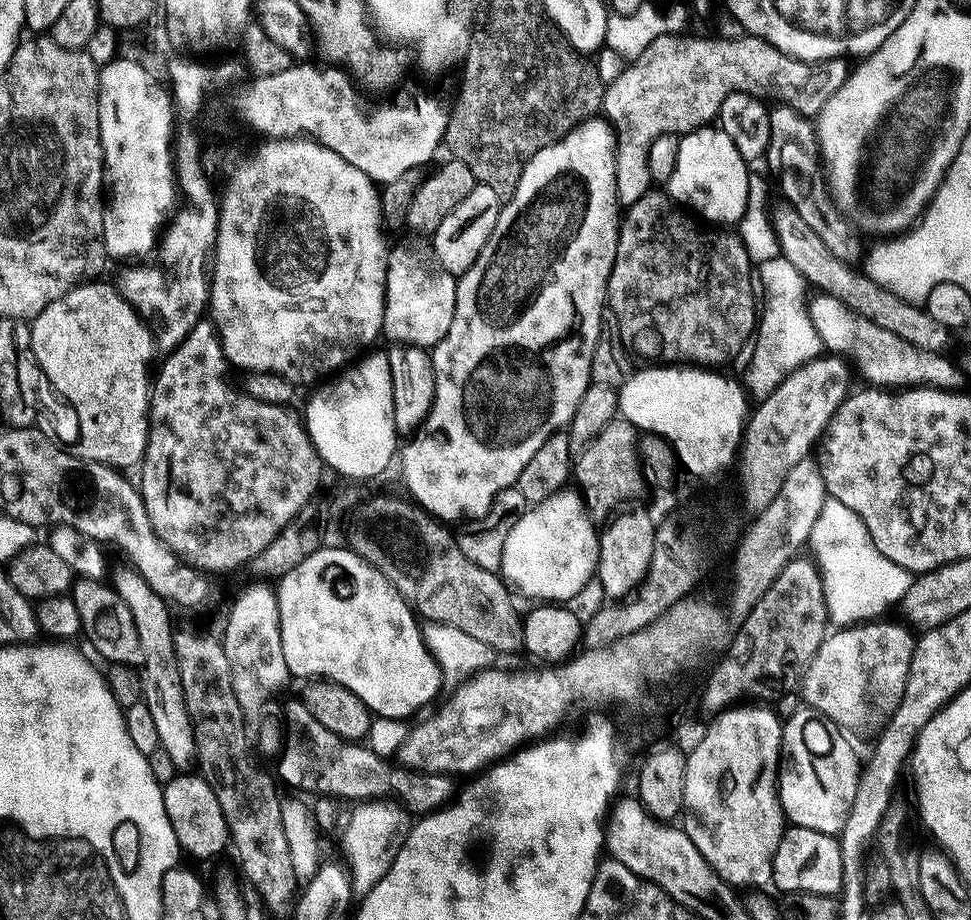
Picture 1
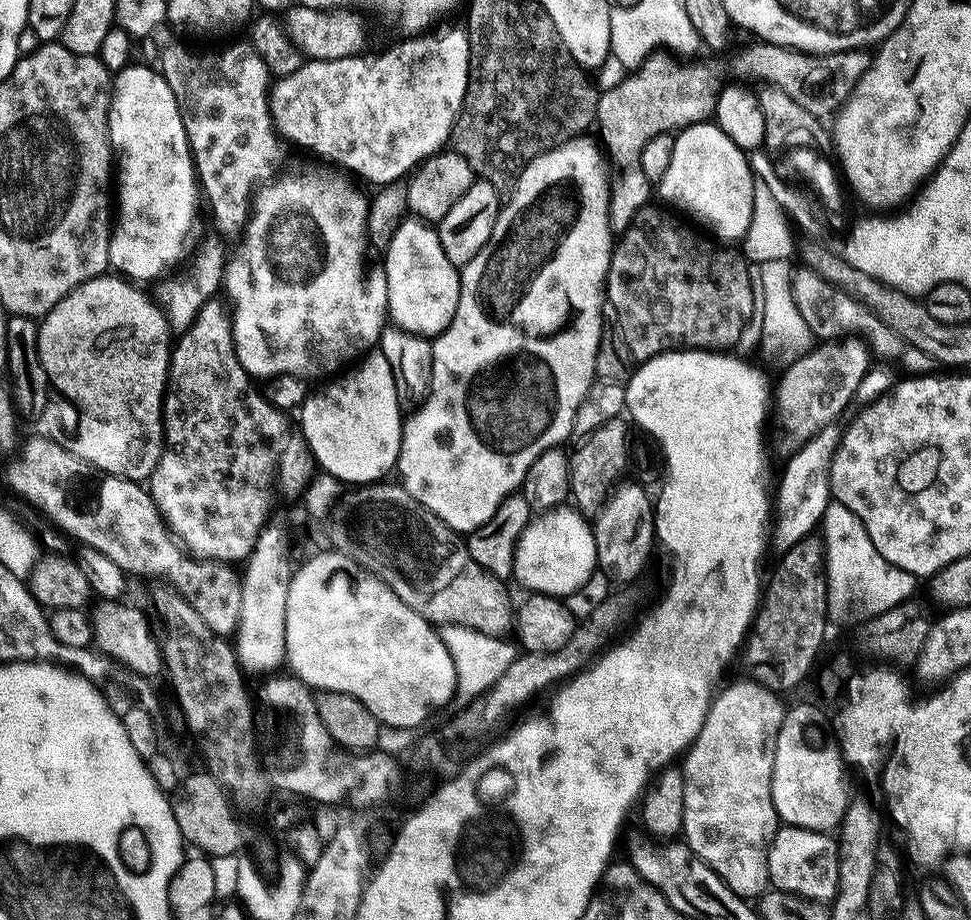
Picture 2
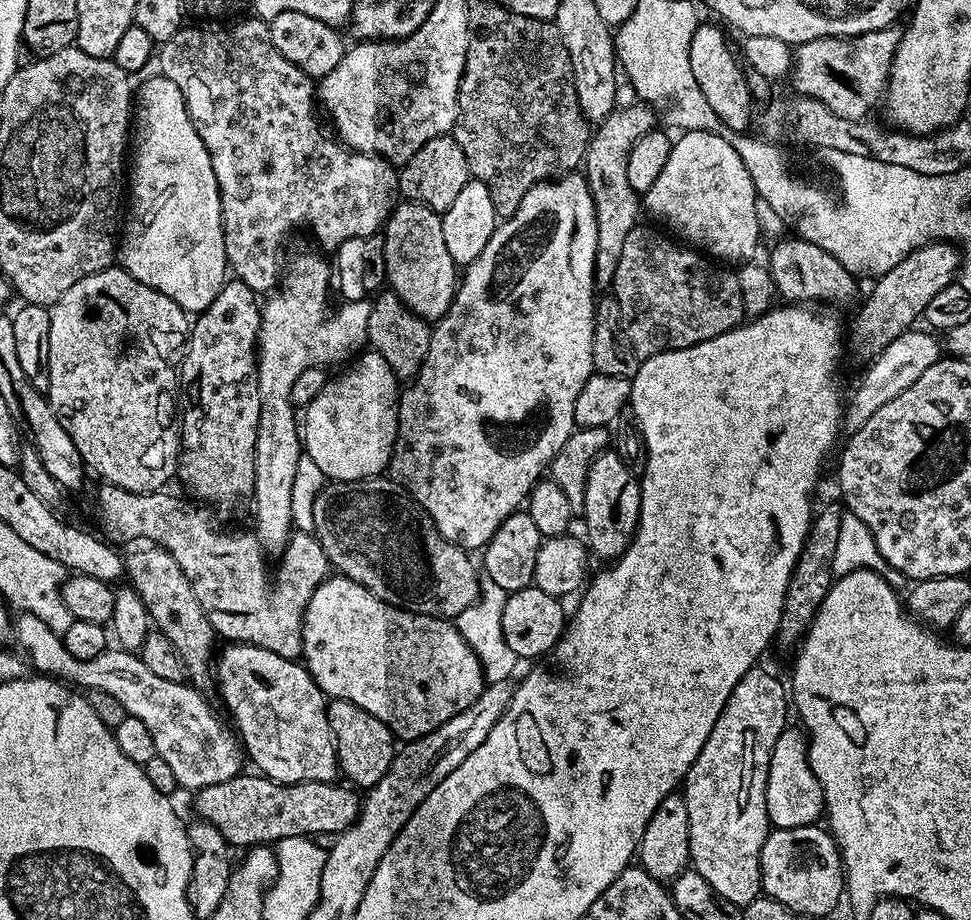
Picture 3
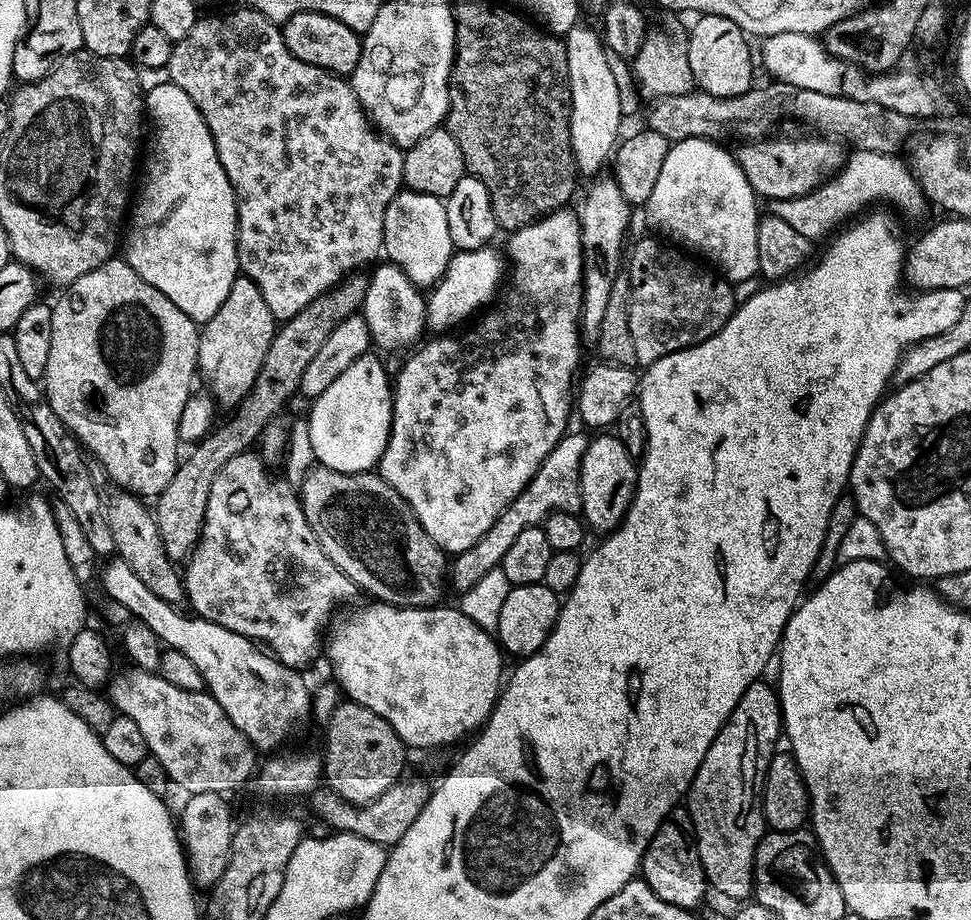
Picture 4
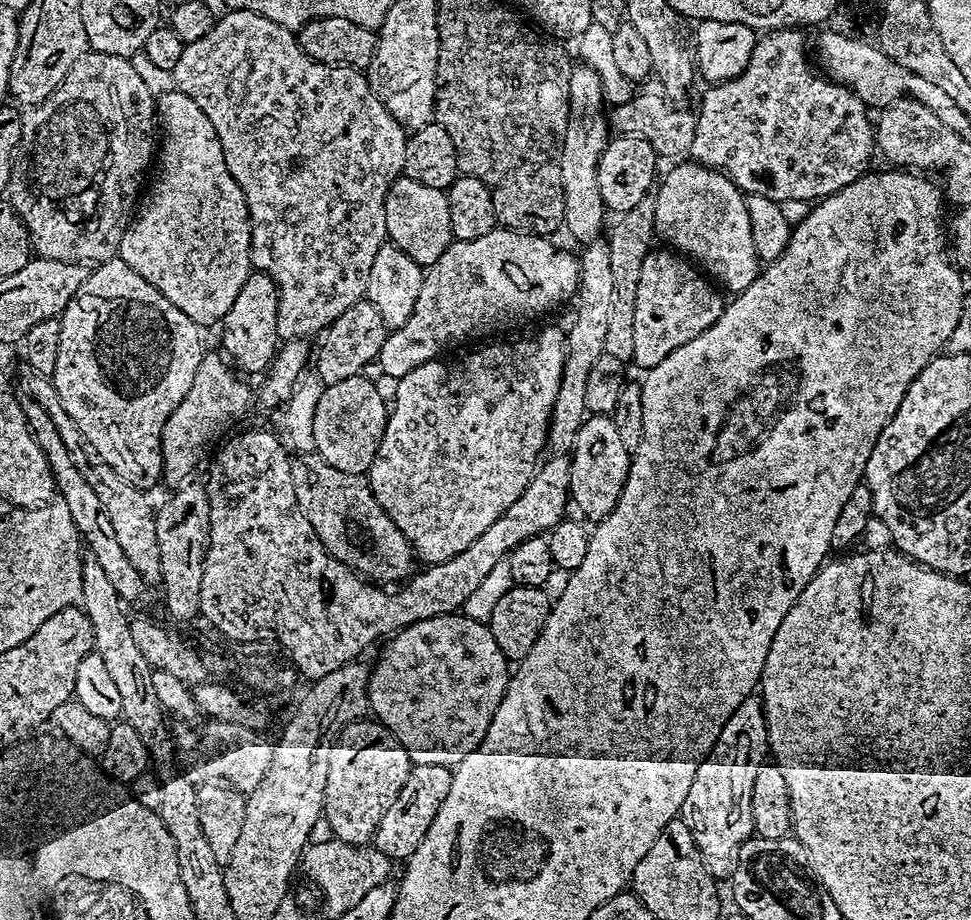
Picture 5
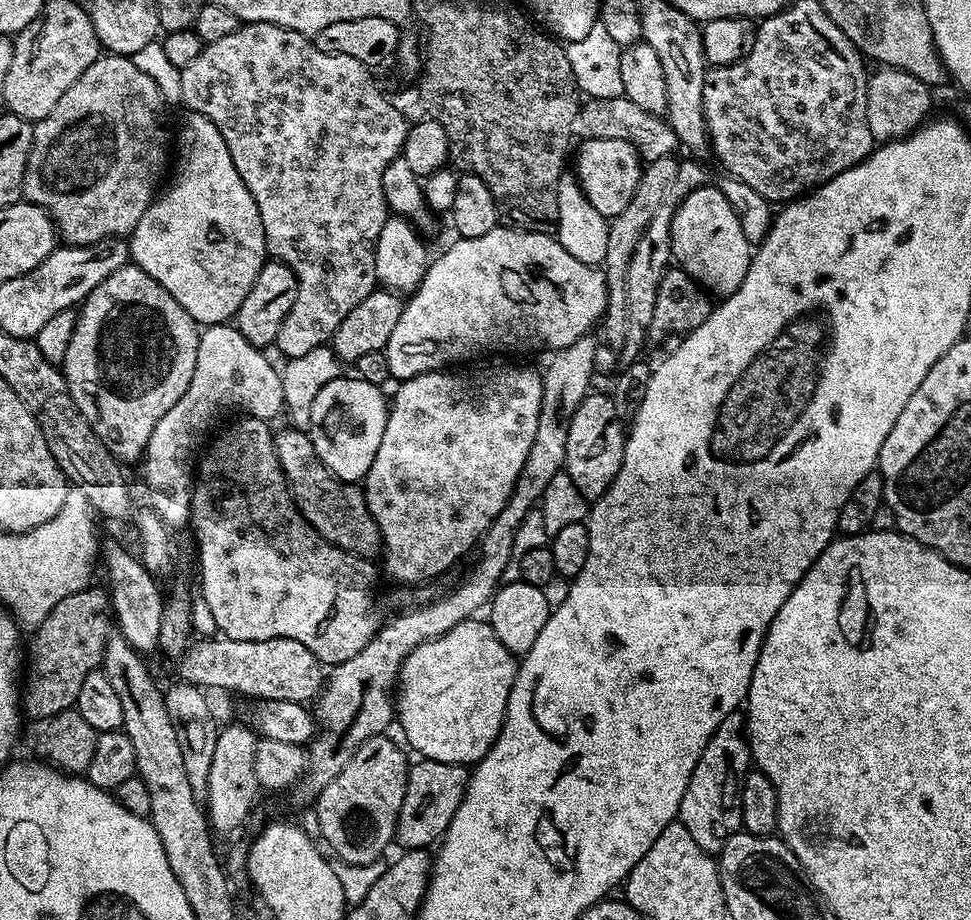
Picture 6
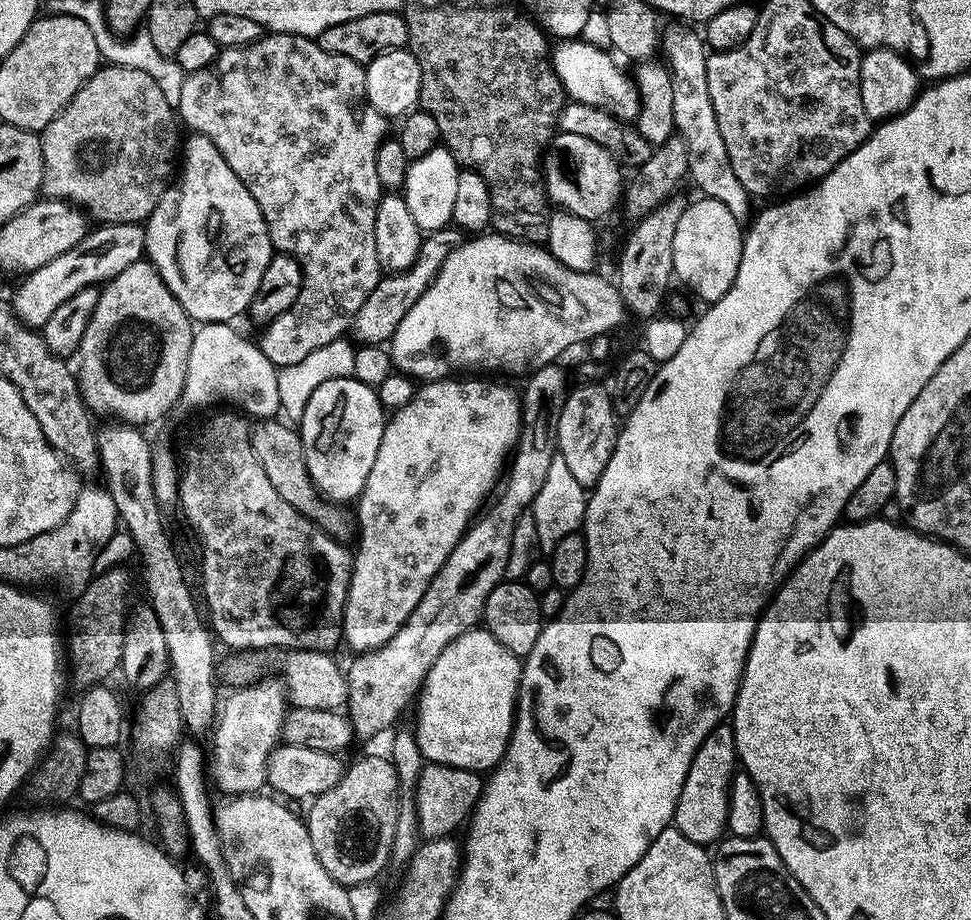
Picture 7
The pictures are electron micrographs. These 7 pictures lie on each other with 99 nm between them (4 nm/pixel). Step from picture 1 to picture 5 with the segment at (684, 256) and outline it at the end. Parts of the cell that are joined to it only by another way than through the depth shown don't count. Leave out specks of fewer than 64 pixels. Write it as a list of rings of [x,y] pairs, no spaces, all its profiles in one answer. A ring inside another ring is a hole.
[[[675,250],[656,251],[648,251],[642,262],[642,270],[638,274],[638,290],[634,298],[634,354],[631,363],[637,364],[641,370],[658,366],[658,362],[674,354],[678,346],[686,346],[686,342],[694,342],[698,334],[710,330],[710,326],[718,322],[726,307],[725,297],[720,297],[721,289],[693,261]]]

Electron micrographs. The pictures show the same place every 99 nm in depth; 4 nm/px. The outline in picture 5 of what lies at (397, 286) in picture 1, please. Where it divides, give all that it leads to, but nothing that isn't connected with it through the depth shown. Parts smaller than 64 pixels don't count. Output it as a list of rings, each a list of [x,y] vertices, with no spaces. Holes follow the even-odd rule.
[[[401,175],[390,186],[386,198],[387,239],[399,246],[423,267],[437,261],[453,243],[450,208],[447,193],[440,188],[423,186],[406,175]]]

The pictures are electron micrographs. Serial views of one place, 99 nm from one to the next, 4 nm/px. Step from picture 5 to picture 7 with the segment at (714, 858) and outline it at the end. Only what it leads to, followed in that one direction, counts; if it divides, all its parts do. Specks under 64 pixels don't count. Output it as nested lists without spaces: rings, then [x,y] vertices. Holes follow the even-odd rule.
[[[725,722],[710,730],[702,746],[698,746],[698,754],[694,754],[690,762],[690,774],[686,774],[686,782],[682,782],[682,794],[678,794],[674,827],[690,838],[690,842],[712,846],[725,835],[728,827],[728,787],[737,771],[736,736],[732,733],[731,723]]]

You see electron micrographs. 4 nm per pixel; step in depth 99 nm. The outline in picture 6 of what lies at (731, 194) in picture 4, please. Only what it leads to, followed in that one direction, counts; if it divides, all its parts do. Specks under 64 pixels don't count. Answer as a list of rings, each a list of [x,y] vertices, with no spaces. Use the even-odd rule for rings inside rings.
[[[699,186],[677,206],[672,222],[671,255],[675,263],[696,279],[701,288],[713,297],[723,298],[734,294],[750,270],[754,251],[746,242],[734,206],[726,202],[719,187]]]

